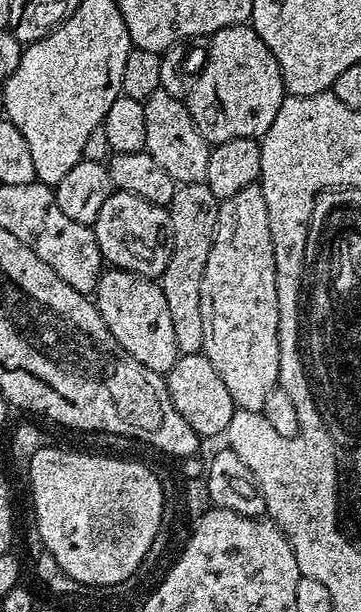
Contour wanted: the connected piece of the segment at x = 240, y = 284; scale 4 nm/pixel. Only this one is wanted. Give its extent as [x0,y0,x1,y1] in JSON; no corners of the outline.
[202,185,280,411]

